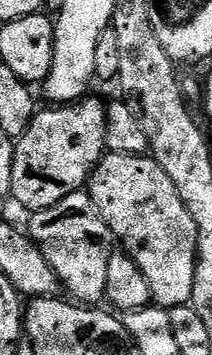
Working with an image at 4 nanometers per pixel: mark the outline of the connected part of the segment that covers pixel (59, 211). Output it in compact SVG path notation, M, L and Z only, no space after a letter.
M89 193L69 194L64 200L52 204L52 208L39 210L31 218L34 219L28 233L40 252L44 252L48 264L52 264L59 283L71 294L67 295L78 304L101 303L108 284L112 235L100 212L96 212Z

